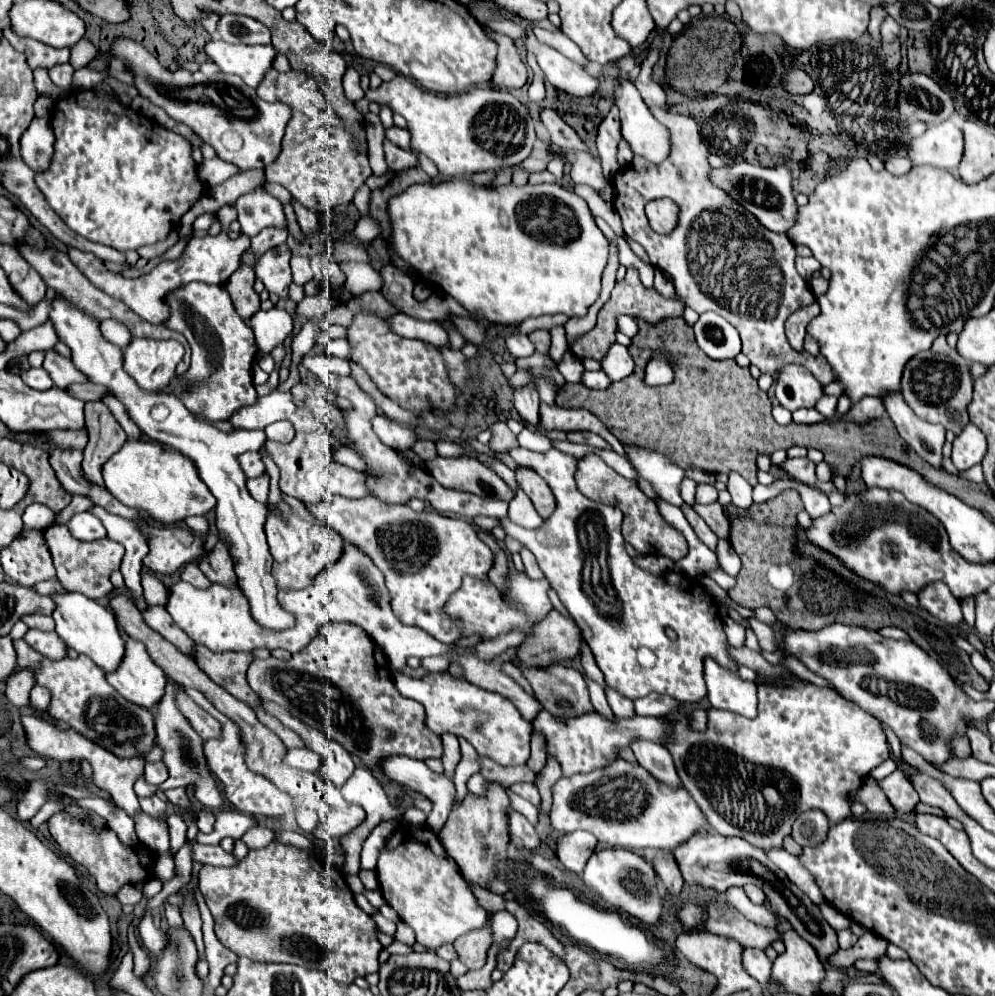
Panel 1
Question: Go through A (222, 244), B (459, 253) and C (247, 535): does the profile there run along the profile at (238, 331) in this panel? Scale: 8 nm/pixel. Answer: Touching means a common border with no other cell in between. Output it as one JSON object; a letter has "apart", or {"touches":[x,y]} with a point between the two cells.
{"A":{"touches":[181,286]},"B":"apart","C":{"touches":[184,404]}}

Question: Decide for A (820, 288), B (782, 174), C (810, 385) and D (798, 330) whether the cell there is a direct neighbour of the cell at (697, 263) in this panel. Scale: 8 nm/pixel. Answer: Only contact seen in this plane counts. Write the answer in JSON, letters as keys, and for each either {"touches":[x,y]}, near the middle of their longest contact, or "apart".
{"A":{"touches":[811,289]},"B":{"touches":[742,205]},"C":{"touches":[804,368]},"D":{"touches":[784,323]}}

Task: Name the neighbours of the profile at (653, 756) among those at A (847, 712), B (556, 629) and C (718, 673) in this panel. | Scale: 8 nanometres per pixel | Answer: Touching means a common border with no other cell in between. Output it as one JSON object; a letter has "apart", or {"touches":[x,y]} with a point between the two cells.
{"A":{"touches":[674,766]},"B":"apart","C":"apart"}

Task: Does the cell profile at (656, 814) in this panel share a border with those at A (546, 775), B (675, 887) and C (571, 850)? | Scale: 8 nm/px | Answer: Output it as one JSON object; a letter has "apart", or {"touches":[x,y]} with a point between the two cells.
{"A":{"touches":[552,795]},"B":{"touches":[662,848]},"C":{"touches":[582,830]}}

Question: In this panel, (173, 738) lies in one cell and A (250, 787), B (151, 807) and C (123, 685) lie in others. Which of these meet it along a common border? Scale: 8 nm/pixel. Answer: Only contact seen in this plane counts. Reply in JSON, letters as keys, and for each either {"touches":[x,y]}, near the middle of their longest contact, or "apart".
{"A":{"touches":[212,771]},"B":{"touches":[146,796]},"C":{"touches":[161,696]}}

